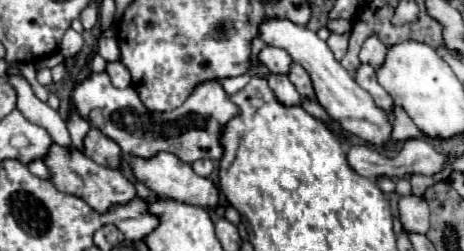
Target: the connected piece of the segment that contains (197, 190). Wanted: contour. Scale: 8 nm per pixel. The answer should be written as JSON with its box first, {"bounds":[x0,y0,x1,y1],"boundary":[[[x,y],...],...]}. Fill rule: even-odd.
{"bounds":[129,152,219,208],"boundary":[[[159,152],[151,158],[139,158],[139,156],[129,156],[129,168],[133,172],[133,176],[143,182],[151,192],[155,192],[161,198],[175,198],[177,202],[185,202],[185,204],[195,204],[195,206],[203,206],[203,208],[213,208],[219,200],[219,190],[217,186],[209,180],[209,178],[201,178],[193,172],[193,168],[185,162],[181,162],[175,154],[169,152]]]}

